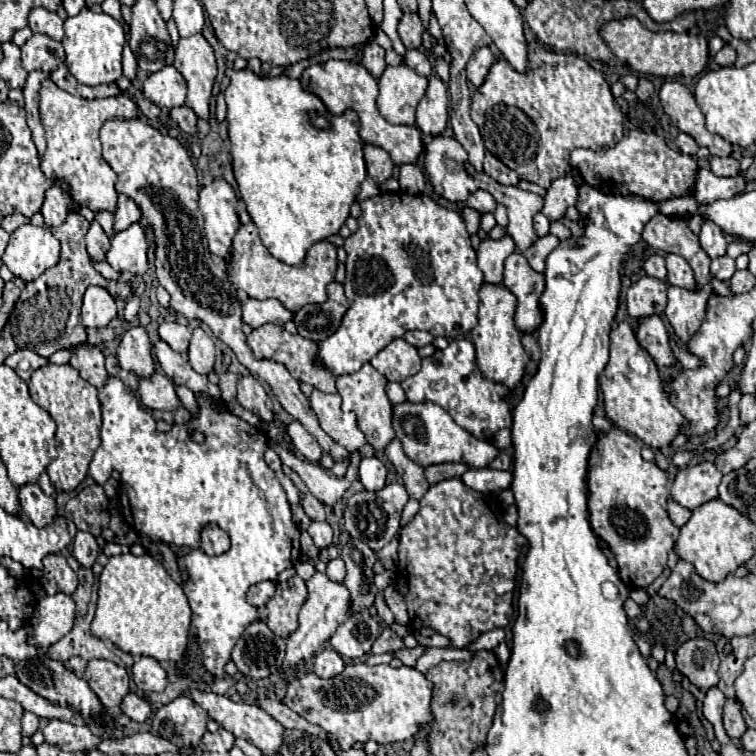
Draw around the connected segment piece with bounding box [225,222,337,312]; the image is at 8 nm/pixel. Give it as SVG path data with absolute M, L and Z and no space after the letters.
M249 222L245 226L239 226L239 230L233 238L233 246L225 260L225 270L237 292L243 292L249 298L257 298L257 300L277 298L287 310L297 312L305 304L327 300L325 286L335 276L337 252L335 252L333 244L329 244L327 240L321 240L307 250L303 266L287 266L269 254L269 250L259 240L257 226L253 222Z

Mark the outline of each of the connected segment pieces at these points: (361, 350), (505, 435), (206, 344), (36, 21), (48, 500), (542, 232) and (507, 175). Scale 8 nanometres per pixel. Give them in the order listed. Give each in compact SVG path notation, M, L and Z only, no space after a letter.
M381 192L361 202L359 230L345 240L343 248L347 252L345 296L351 306L339 330L319 342L319 362L335 376L357 372L387 344L409 330L427 330L433 336L455 340L471 332L477 324L477 292L483 284L483 272L477 266L477 256L459 212L439 206L425 194Z
M501 428L501 430L495 434L493 444L495 444L499 450L509 450L509 446L511 446L511 430L509 430L509 428Z
M195 328L189 342L189 362L199 374L209 374L215 362L215 346L213 340L201 330Z
M33 8L29 12L29 28L33 32L47 34L53 40L63 40L63 36L65 36L63 20L55 12L51 12L47 8Z
M25 484L19 488L19 504L23 514L37 526L43 528L47 526L53 516L57 514L55 498L45 496L43 490L37 484Z
M539 212L533 218L533 227L537 232L537 236L541 238L548 234L550 228L550 221L542 212Z
M485 152L485 160L483 160L483 170L497 182L507 184L507 186L515 186L519 182L519 176L515 170L507 168L501 160L497 160L491 152Z

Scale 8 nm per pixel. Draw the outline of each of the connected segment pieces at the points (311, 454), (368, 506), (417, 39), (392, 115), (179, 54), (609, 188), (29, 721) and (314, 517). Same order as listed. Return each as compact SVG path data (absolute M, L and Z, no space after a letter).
M293 420L289 426L287 426L287 432L289 432L289 438L295 446L295 450L305 456L309 462L317 464L323 456L323 450L319 446L319 442L303 428L303 424L299 420Z
M387 484L385 488L377 490L377 492L359 492L353 494L347 500L343 518L345 518L345 530L351 538L365 542L373 552L379 552L383 546L387 546L397 534L399 534L399 520L401 520L401 510L407 504L409 494L405 490L405 486L401 484Z
M405 12L405 14L401 16L401 20L399 20L397 32L399 32L401 42L405 44L405 48L419 48L419 46L421 46L421 32L423 32L419 14Z
M407 64L387 66L377 78L379 96L377 106L391 124L413 124L417 102L423 98L427 78L419 76Z
M203 34L179 38L173 66L183 74L189 86L185 104L193 108L199 118L207 120L211 88L217 76L217 64L211 44L205 40Z
M629 130L613 148L575 148L571 152L571 166L577 168L583 180L593 188L609 194L639 194L655 202L675 196L691 196L691 192L679 192L679 178L689 176L695 184L697 174L697 160L693 156L671 150L661 136L643 130Z
M25 712L21 718L21 724L23 724L23 734L31 736L39 728L39 718L33 712Z
M285 468L285 474L293 480L293 484L299 488L301 492L301 505L305 508L305 512L309 514L309 518L312 521L324 521L325 520L325 506L307 490L307 486L303 484L303 480L289 468Z

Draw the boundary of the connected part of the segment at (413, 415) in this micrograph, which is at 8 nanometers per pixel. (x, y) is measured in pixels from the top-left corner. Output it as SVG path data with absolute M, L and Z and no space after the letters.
M405 402L399 406L393 406L393 428L395 428L395 436L403 444L405 454L423 468L431 464L443 464L443 462L459 462L471 468L485 468L499 454L499 450L493 444L479 440L467 430L463 430L461 426L457 426L441 406L431 402L423 402L423 404Z

